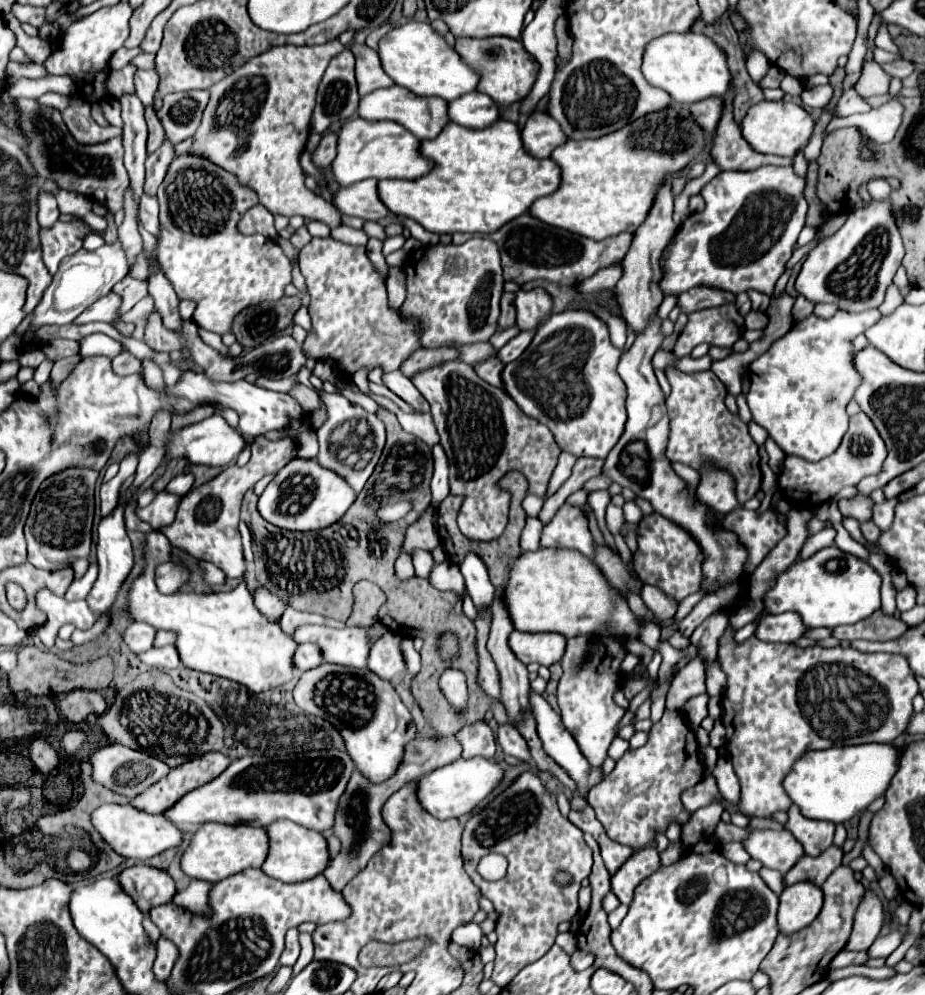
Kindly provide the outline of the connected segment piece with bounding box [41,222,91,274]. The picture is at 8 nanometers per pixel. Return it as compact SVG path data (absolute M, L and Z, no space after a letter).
M57 222L49 230L41 228L41 250L47 270L55 274L59 262L69 254L75 254L83 244L83 236L89 232L91 228L83 222Z

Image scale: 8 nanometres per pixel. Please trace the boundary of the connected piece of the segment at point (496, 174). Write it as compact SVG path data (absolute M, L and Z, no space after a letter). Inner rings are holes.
M499 120L485 130L471 130L451 122L451 126L447 126L439 138L421 142L421 152L437 166L427 176L421 176L417 180L381 180L379 198L383 198L391 212L413 218L425 230L435 234L493 234L507 222L525 214L537 198L553 194L561 184L561 168L551 158L531 156L523 146L521 128L515 122L507 120Z

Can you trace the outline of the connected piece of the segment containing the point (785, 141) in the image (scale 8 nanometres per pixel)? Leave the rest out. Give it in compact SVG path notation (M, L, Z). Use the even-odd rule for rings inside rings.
M763 100L751 106L751 110L741 122L743 138L751 144L751 148L755 148L761 154L775 154L775 156L789 156L789 158L795 158L797 152L809 144L813 128L815 128L815 120L811 118L811 114L799 104L785 102L785 100L779 102Z

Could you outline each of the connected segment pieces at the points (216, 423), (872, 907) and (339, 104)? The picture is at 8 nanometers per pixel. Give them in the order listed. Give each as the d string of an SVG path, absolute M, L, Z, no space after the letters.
M213 414L205 418L203 422L191 424L177 434L169 434L167 452L171 452L173 458L189 458L193 464L205 464L205 466L227 466L231 460L235 460L245 448L249 446L249 440L233 426L229 426L219 414Z
M867 890L861 906L857 908L855 926L853 926L851 938L845 948L847 950L863 950L863 952L869 950L869 946L879 936L881 924L883 924L883 906L881 906L879 898L875 896L875 892Z
M351 48L337 54L319 84L317 106L311 118L311 132L323 134L333 122L347 120L359 104L355 82L355 56Z

